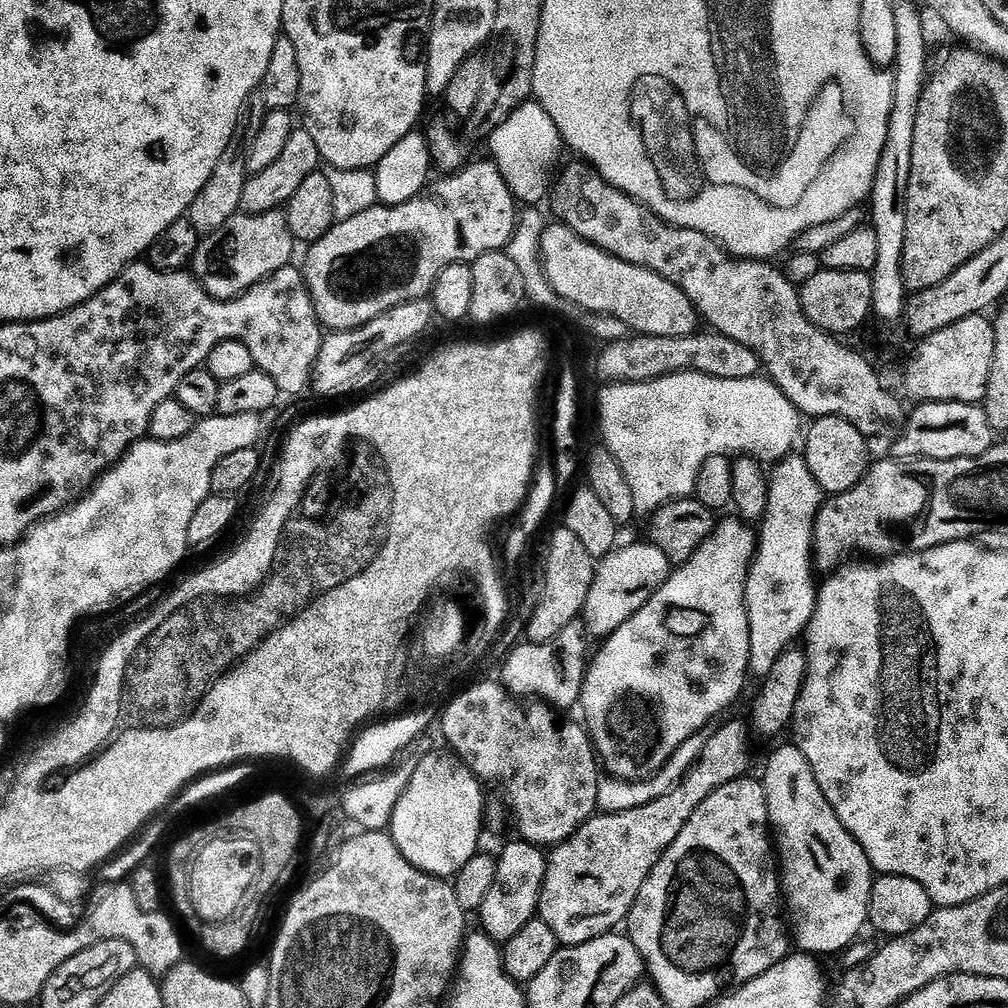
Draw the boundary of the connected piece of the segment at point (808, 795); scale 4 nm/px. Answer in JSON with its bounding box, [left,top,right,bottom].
[762,742,874,953]

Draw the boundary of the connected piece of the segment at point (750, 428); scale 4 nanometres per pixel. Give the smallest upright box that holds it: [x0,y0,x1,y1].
[600,372,802,510]

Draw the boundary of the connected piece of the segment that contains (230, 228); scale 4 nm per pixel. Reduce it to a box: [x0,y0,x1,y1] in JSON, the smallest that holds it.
[194,211,294,300]

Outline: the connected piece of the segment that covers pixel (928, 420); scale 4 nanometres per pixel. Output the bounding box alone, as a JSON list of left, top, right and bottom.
[895,402,994,461]

